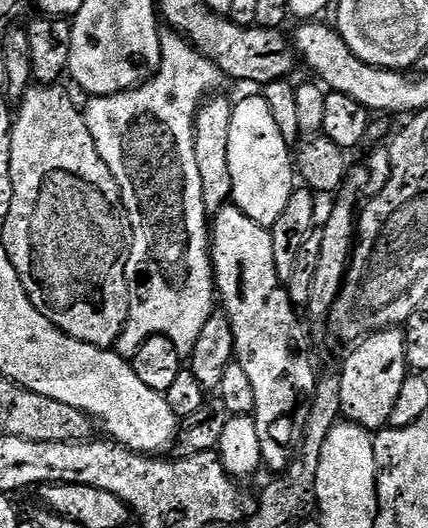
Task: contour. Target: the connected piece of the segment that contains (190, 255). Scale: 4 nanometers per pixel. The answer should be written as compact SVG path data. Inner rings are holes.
M176 32L161 35L161 66L156 74L133 90L109 94L105 98L90 97L84 107L85 123L103 164L111 168L111 176L121 189L121 199L133 225L131 253L127 264L129 277L129 320L115 343L122 358L129 360L149 338L161 334L170 338L182 352L192 351L204 326L214 317L215 279L211 261L211 226L205 222L207 207L201 201L200 189L185 191L197 173L195 160L195 123L197 112L207 96L223 81L221 69L212 58L206 58Z

